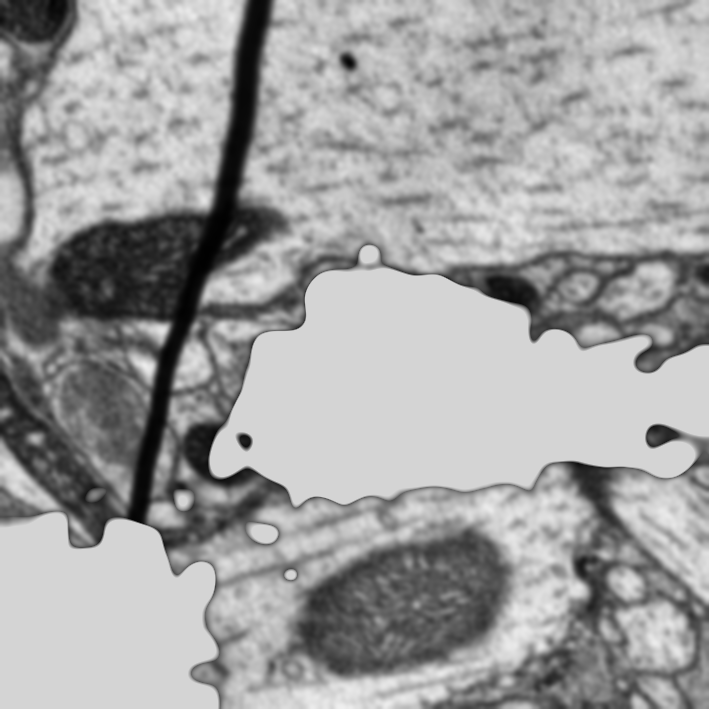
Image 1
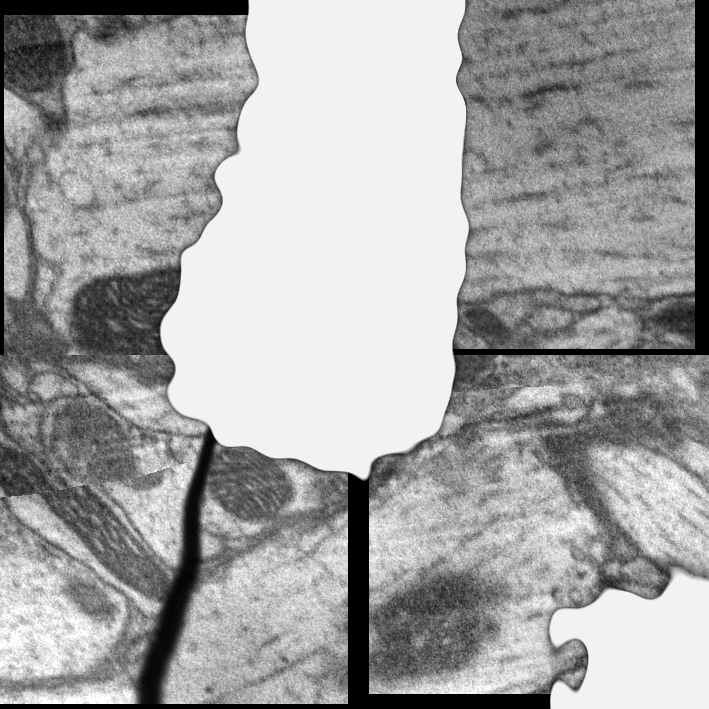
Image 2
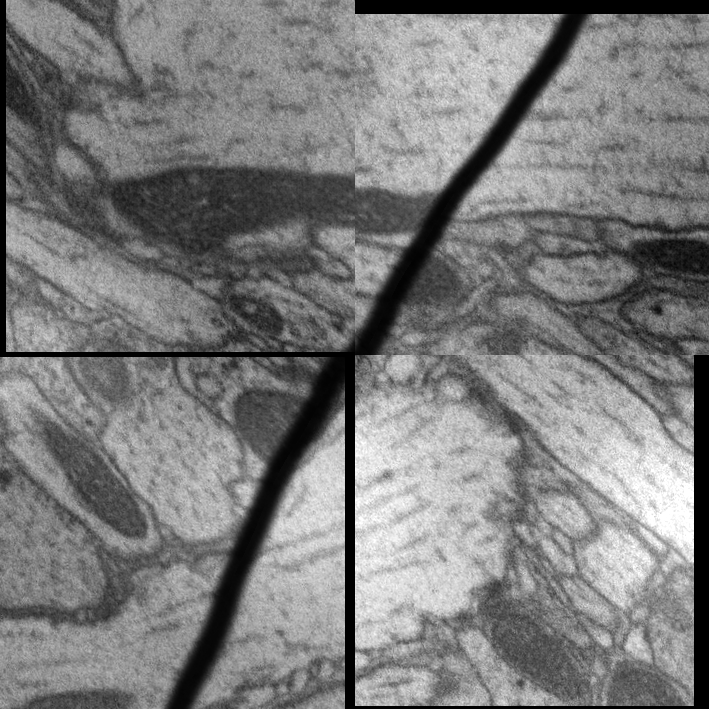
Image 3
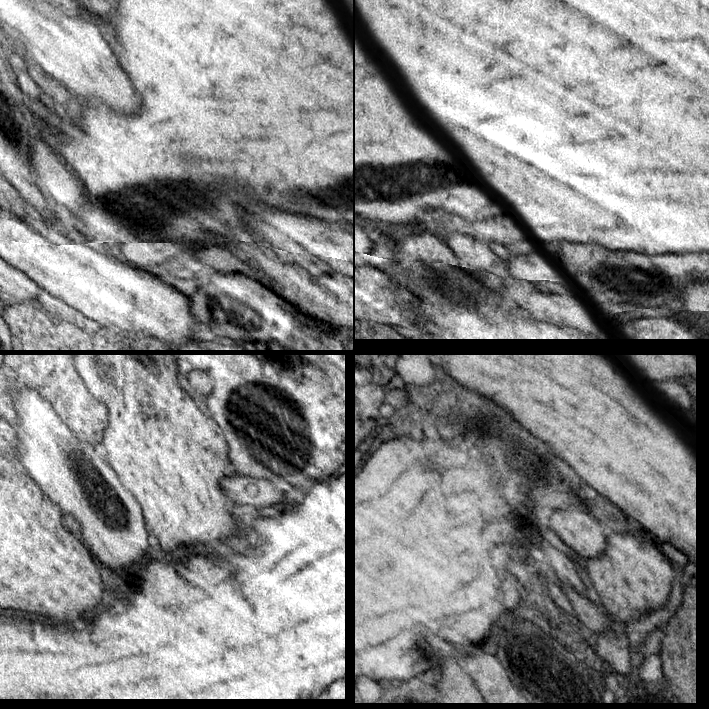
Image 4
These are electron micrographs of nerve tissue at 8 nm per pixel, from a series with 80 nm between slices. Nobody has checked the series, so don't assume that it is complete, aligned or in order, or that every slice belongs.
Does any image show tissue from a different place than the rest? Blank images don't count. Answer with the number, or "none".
none

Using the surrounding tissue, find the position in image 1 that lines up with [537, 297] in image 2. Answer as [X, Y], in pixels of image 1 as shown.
[558, 260]

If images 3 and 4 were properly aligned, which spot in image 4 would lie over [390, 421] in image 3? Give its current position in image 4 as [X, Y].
[432, 457]

